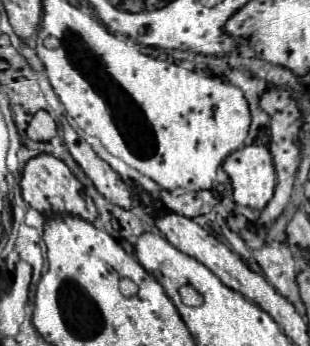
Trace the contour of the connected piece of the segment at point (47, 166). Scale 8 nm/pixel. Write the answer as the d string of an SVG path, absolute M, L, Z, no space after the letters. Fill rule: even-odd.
M47 152L37 154L35 158L27 160L21 170L21 194L27 204L31 204L39 212L53 212L53 214L73 214L83 220L93 222L97 218L97 208L93 200L85 194L83 184L73 176L67 164Z

